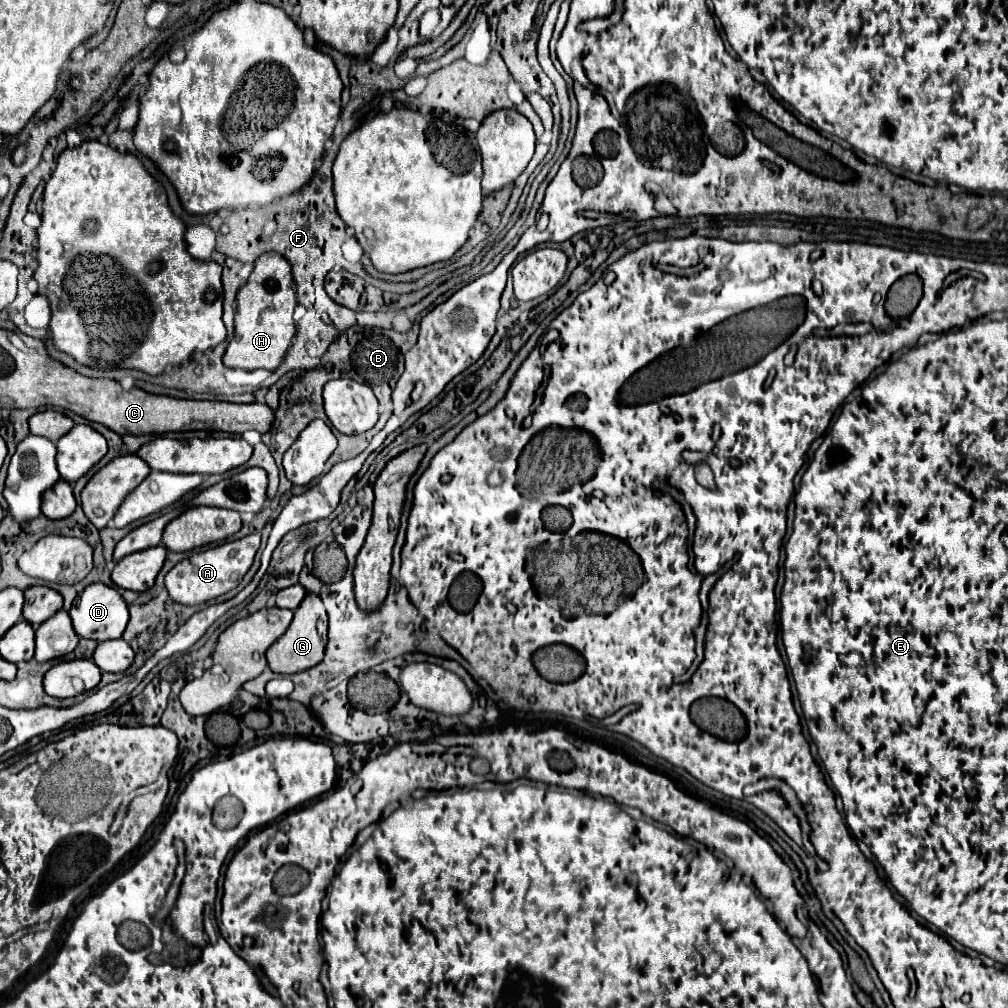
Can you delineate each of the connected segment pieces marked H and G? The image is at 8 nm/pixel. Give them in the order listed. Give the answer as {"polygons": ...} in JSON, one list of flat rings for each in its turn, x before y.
{"polygons":[[[269,252,255,260,255,268,237,296,235,338,229,342,223,354,223,364,227,368,241,368,241,370,263,368,273,372,281,364,295,336,293,310,297,306,297,298,293,296,295,292,291,282,293,282,291,266,283,256]],[[307,594,299,608,295,610,295,618,291,622,291,628,267,650,267,662,269,668,277,674,295,674,309,670,317,666,323,660,327,644,327,612,317,594]]]}

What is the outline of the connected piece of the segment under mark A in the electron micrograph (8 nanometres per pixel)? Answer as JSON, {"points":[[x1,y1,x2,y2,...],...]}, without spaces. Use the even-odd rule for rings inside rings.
{"points":[[249,534,245,538,239,538,185,558,175,568,171,568,169,574,165,576,165,588,171,600,183,606,197,606,233,590,243,580,245,572,251,568,253,558,259,550,259,542,261,542,261,534]]}

